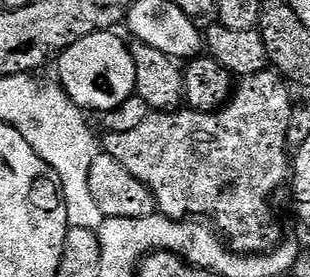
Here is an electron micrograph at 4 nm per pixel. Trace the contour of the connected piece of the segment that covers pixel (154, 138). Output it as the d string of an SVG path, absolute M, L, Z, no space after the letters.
M274 69L246 76L240 83L243 84L234 88L231 99L218 111L157 111L145 117L138 129L129 129L129 133L104 134L101 147L151 190L158 214L170 219L198 217L210 221L232 252L243 257L259 257L280 246L271 202L291 178L293 155L287 142L293 110L292 88Z

